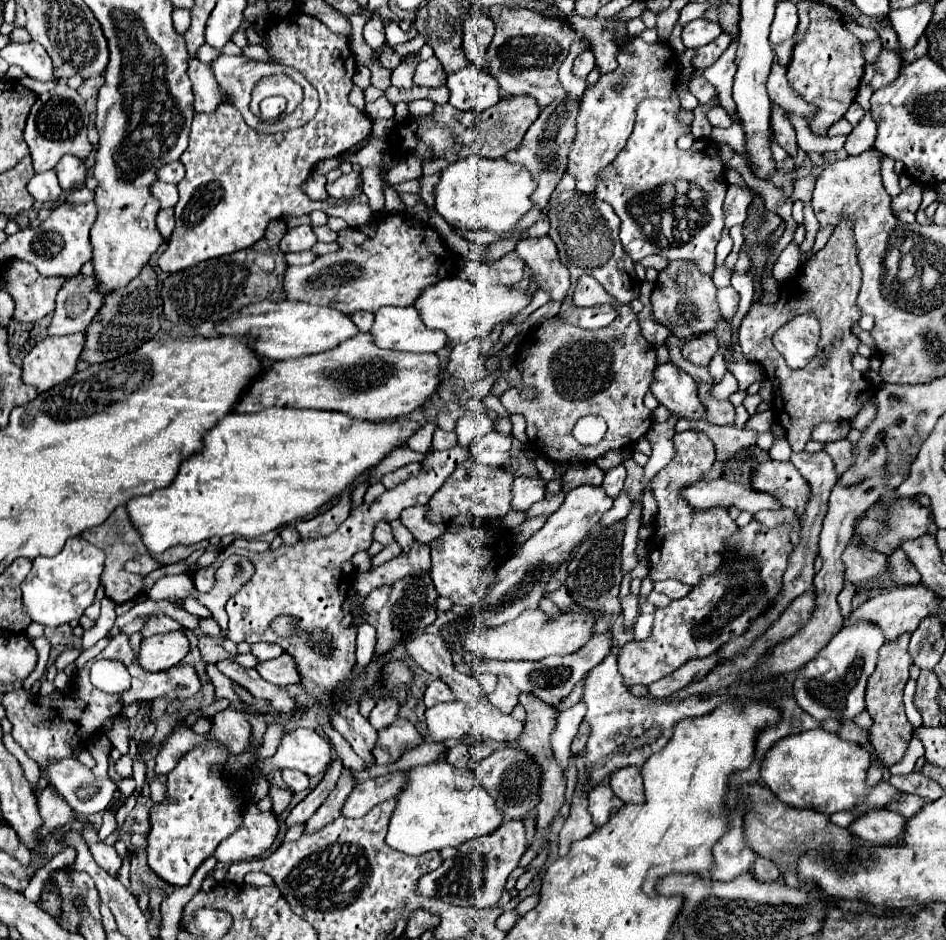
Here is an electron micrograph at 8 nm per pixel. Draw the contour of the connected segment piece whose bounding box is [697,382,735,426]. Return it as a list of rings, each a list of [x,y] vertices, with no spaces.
[[[698,382],[698,396],[706,405],[705,419],[713,425],[731,425],[735,419],[735,408],[729,401],[719,401],[709,393],[711,385]]]

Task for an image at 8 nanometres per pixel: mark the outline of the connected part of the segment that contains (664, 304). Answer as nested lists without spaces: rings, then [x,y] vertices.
[[[671,261],[671,265],[659,273],[655,291],[651,295],[655,321],[671,327],[673,335],[679,339],[691,339],[701,333],[713,331],[717,327],[719,317],[715,291],[717,287],[713,285],[711,277],[699,273],[695,265],[691,265],[689,261]]]

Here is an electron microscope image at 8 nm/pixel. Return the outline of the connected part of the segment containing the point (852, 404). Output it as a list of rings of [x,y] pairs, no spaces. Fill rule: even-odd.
[[[843,217],[839,221],[839,227],[835,229],[835,233],[831,235],[829,243],[825,245],[825,249],[821,249],[817,255],[813,255],[805,265],[801,265],[801,269],[797,271],[797,275],[785,283],[781,283],[779,289],[785,289],[779,293],[779,301],[777,303],[761,303],[755,301],[751,311],[747,313],[747,317],[741,321],[739,327],[739,345],[745,357],[751,357],[747,361],[759,363],[767,377],[773,383],[773,411],[775,417],[779,421],[779,425],[785,429],[785,437],[791,445],[793,451],[803,451],[807,441],[811,439],[811,431],[813,427],[817,427],[823,421],[849,421],[855,417],[855,413],[867,405],[869,399],[869,385],[863,379],[863,375],[859,371],[853,369],[851,361],[857,355],[857,347],[861,345],[861,341],[857,339],[857,335],[853,335],[851,327],[861,319],[861,311],[855,303],[859,289],[861,289],[861,269],[859,269],[859,261],[857,261],[857,245],[853,239],[853,225]],[[791,303],[799,303],[797,307],[797,315],[799,313],[807,313],[813,311],[821,323],[821,339],[817,345],[817,355],[803,367],[803,369],[789,369],[785,359],[781,355],[777,355],[777,349],[771,343],[773,333],[787,321],[791,319]]]

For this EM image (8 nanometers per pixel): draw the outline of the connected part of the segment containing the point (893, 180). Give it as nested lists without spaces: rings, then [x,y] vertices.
[[[889,157],[883,159],[881,173],[883,173],[883,185],[885,185],[887,193],[891,197],[897,197],[901,193],[901,187],[899,187],[899,175],[893,171],[893,159],[889,159]]]

